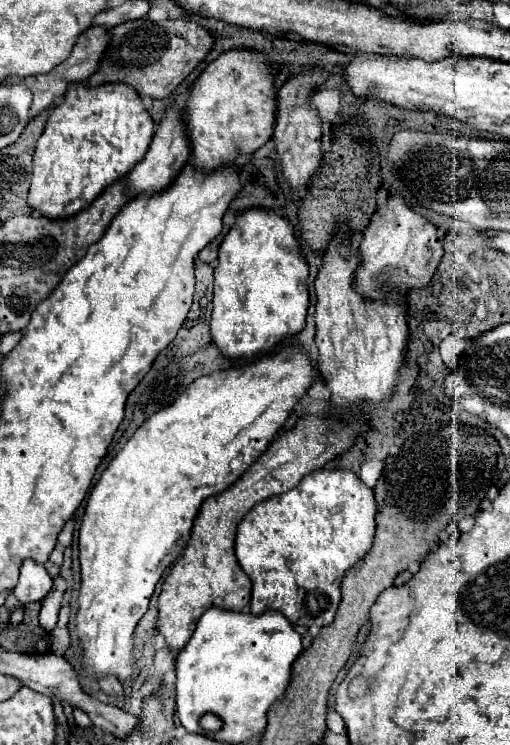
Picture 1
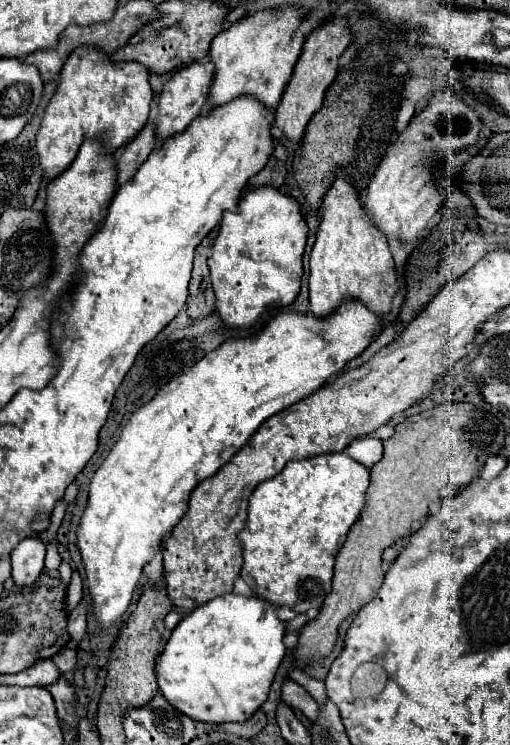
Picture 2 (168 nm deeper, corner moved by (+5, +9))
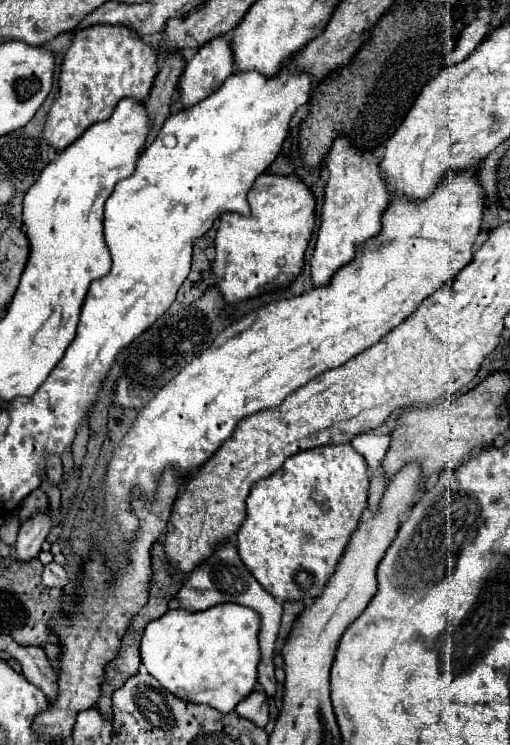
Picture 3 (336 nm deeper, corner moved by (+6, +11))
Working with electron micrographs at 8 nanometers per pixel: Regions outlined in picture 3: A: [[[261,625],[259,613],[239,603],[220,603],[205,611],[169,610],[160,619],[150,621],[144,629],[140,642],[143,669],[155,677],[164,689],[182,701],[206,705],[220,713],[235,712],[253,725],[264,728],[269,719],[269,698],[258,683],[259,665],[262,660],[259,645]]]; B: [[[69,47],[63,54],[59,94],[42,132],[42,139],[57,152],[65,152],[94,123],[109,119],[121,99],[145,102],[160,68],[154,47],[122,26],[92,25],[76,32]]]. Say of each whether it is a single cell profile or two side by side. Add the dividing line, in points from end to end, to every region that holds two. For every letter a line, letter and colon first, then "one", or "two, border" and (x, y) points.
A: two, border (258, 687), (234, 708), (235, 711)
B: one

